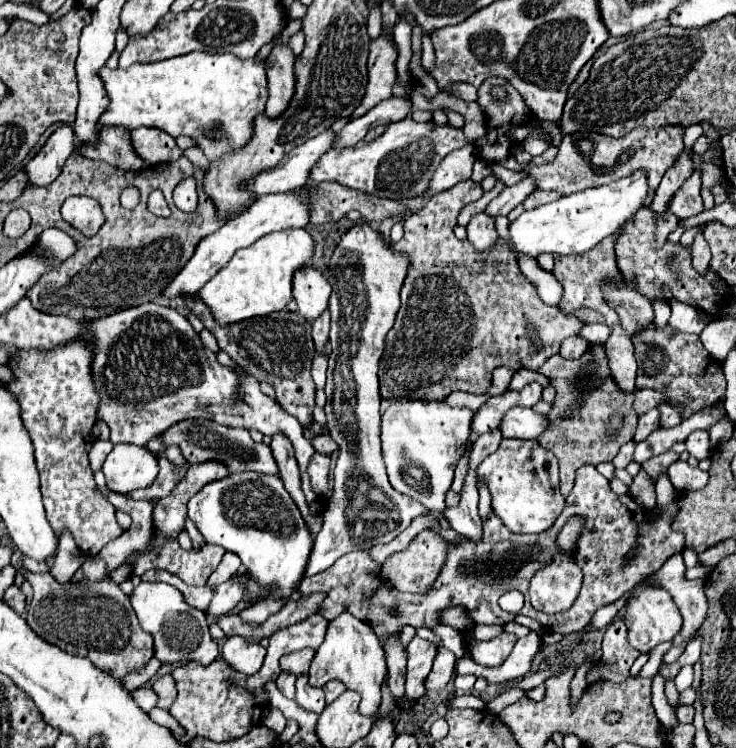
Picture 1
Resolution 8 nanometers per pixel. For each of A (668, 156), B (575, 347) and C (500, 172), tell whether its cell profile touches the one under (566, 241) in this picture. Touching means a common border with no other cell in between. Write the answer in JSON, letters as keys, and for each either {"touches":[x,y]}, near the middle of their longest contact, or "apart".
{"A":{"touches":[615,181]},"B":"apart","C":"apart"}

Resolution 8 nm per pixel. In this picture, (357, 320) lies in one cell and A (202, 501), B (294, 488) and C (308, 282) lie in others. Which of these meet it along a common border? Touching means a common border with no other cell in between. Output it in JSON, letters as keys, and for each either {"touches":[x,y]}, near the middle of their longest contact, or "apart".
{"A":{"touches":[308,556]},"B":{"touches":[320,526]},"C":{"touches":[331,289]}}

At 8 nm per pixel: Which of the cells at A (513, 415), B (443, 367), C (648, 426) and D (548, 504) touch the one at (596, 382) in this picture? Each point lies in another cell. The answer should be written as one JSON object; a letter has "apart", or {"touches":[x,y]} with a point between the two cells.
{"A":{"touches":[546,428]},"B":{"touches":[546,359]},"C":{"touches":[636,427]},"D":{"touches":[558,464]}}

